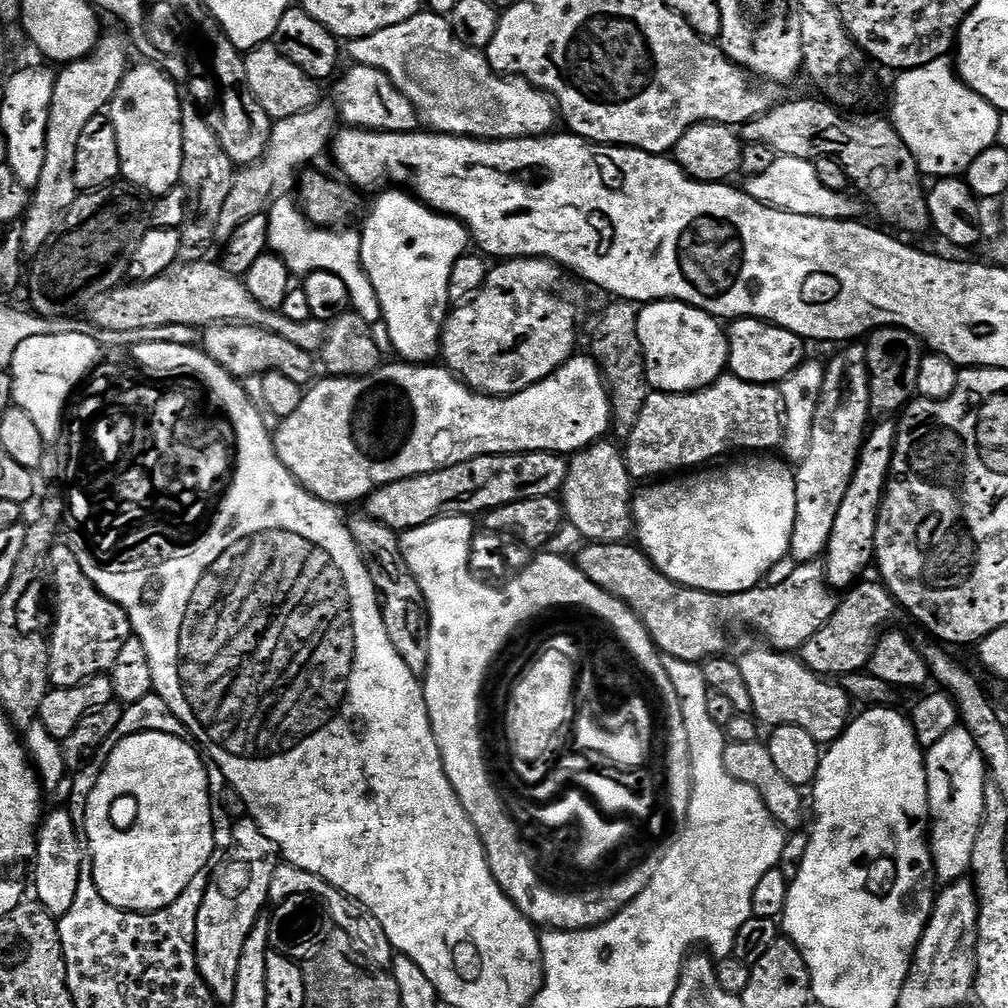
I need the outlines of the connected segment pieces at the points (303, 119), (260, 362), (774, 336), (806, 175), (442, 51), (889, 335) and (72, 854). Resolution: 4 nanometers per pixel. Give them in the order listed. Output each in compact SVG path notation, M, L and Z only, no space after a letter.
M321 102L302 114L290 114L290 118L275 121L264 158L237 171L230 194L222 205L222 214L218 214L215 239L226 242L236 233L238 226L246 222L246 218L265 215L275 200L289 195L294 188L294 177L301 170L307 169L311 160L318 159L323 152L325 155L337 128L338 113L332 102Z
M210 324L203 329L202 336L205 354L214 358L214 362L223 366L231 376L243 378L263 376L266 372L281 372L290 378L290 382L308 386L317 375L318 364L313 353L301 350L299 346L286 342L286 338L278 338L278 334L267 332L264 328L251 328L248 324Z
M736 318L731 321L732 329L727 329L728 366L727 371L742 378L742 382L755 384L779 385L786 377L792 376L794 370L806 359L805 341L795 336L790 330L779 328L767 320Z
M777 155L774 166L770 166L766 174L747 177L746 183L748 195L783 212L827 220L860 220L863 217L865 205L855 195L848 196L847 191L830 190L830 186L825 186L822 178L818 178L815 163L810 160Z
M421 10L415 16L406 18L406 22L398 22L398 26L386 26L386 30L378 30L378 34L370 34L366 38L358 38L357 40L349 40L346 44L346 52L352 55L351 63L353 65L361 64L362 66L370 66L374 70L382 70L382 74L386 74L396 86L398 90L402 90L402 94L406 94L406 98L410 98L410 102L415 105L419 119L424 120L429 129L433 132L443 132L446 136L469 136L475 140L517 140L523 136L547 136L557 127L556 116L558 120L558 109L551 96L547 92L542 92L535 88L526 80L519 78L509 78L501 73L493 70L488 61L487 55L479 48L472 48L468 44L463 44L456 32L452 28L452 21L447 15L433 12L431 10Z
M887 327L873 328L866 337L864 349L870 374L872 416L892 418L892 415L895 417L903 413L917 395L918 370L922 366L922 358L926 355L925 345L910 330Z
M66 809L57 812L49 811L43 817L36 833L36 896L35 899L57 918L66 915L70 906L74 906L74 898L78 894L78 882L82 862L86 859L85 849L82 847L82 832L78 827L78 820L71 816Z

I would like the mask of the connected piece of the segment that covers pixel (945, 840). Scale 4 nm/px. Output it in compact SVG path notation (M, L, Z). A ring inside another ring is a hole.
M963 726L950 730L926 749L924 757L928 779L928 814L930 817L930 847L932 870L937 881L947 886L969 875L974 858L974 842L978 826L982 826L986 765L974 738Z

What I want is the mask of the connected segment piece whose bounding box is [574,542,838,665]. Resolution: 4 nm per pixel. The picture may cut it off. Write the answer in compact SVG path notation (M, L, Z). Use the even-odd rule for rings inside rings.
M585 543L581 552L576 553L574 563L594 586L602 586L606 594L618 598L646 626L652 641L661 653L670 658L682 658L682 662L703 665L704 661L723 656L729 650L728 631L731 628L753 628L756 632L768 636L767 643L777 651L789 654L795 653L804 643L817 634L818 630L830 622L834 617L838 605L837 593L828 584L828 576L824 573L824 565L820 562L800 562L796 569L785 578L784 584L772 584L769 588L757 586L745 592L703 592L697 588L685 588L683 584L674 582L662 570L652 565L646 553L635 543L598 544Z

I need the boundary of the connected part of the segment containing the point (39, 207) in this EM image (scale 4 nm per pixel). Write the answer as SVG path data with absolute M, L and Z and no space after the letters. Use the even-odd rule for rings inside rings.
M112 32L109 36L108 33L101 35L89 56L63 65L56 72L54 98L50 102L50 118L46 126L46 162L42 162L42 178L38 178L38 186L31 189L28 206L22 217L22 242L24 251L29 257L34 258L44 249L44 244L58 230L62 218L66 218L70 206L74 206L78 195L74 182L74 161L78 155L78 141L82 138L82 130L86 130L86 122L90 122L90 118L101 115L111 105L120 85L120 79L124 77L129 67L128 44L118 33Z

